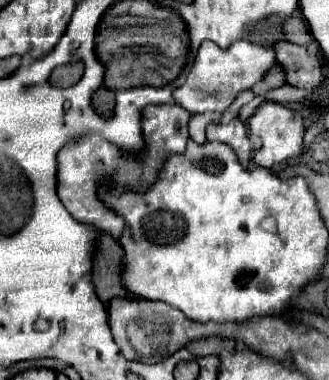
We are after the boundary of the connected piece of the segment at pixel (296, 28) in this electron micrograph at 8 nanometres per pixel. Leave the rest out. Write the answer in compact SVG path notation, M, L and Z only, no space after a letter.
M293 16L293 18L287 18L285 24L283 24L283 34L289 42L293 44L303 44L303 46L309 46L313 42L311 34L309 34L309 28L307 28L307 22L301 18L301 16Z

